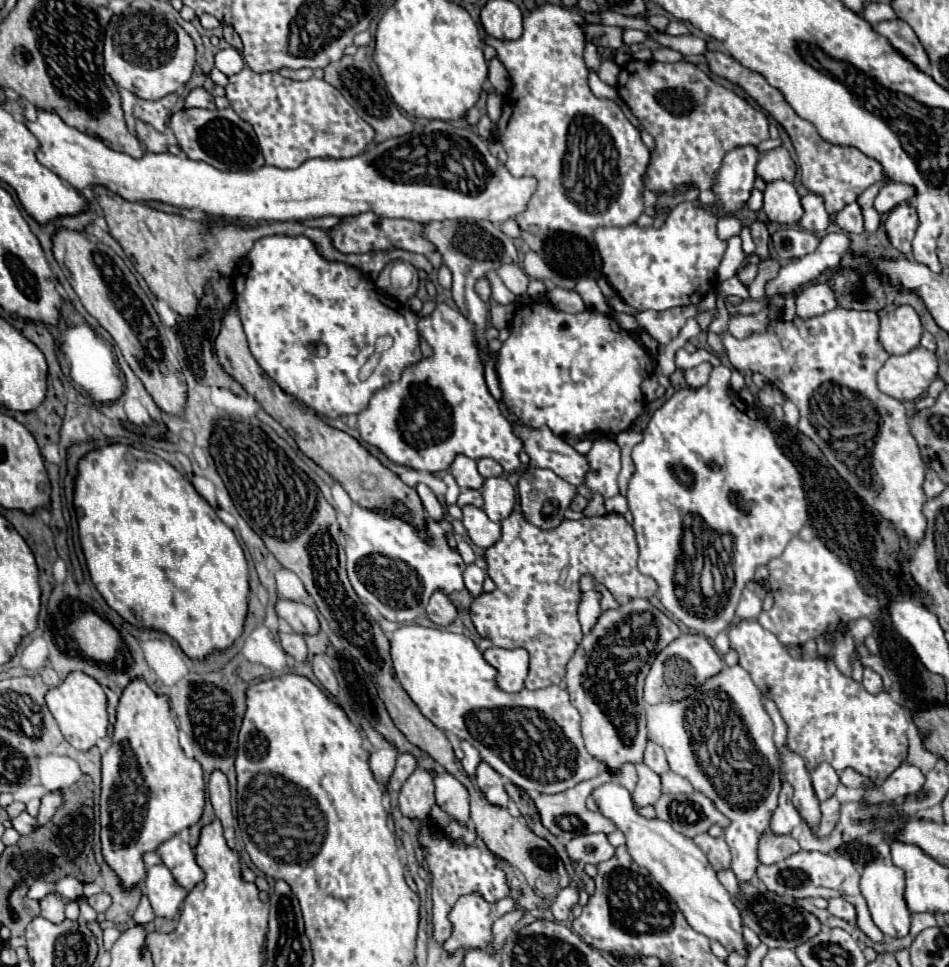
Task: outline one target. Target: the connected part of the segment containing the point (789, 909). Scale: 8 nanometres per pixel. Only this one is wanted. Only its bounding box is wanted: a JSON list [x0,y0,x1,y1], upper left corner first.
[733,881,821,949]

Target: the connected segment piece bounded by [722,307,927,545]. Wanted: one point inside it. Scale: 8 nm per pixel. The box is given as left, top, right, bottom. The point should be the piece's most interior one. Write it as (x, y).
(826, 365)

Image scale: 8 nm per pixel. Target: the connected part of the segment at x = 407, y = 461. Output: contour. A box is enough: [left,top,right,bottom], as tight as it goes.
[357,303,523,473]

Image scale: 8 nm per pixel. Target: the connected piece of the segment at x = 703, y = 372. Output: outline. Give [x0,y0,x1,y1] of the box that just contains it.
[685,363,711,387]

